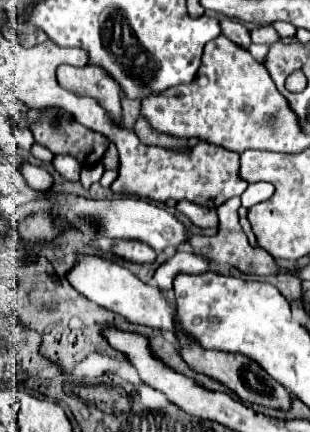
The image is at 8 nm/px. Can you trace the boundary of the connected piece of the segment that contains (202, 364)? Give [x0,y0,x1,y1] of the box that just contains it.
[177,328,293,410]

